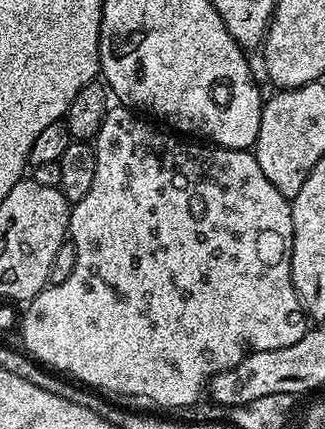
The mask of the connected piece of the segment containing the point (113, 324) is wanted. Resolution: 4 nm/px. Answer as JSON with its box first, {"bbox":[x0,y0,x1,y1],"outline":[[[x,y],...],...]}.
{"bbox":[20,104,308,408],"outline":[[[121,104],[111,105],[107,109],[104,124],[100,124],[100,132],[92,139],[96,156],[96,176],[92,176],[92,188],[88,188],[88,196],[84,196],[84,200],[73,203],[70,212],[68,238],[76,248],[76,268],[72,268],[72,276],[68,276],[64,284],[47,285],[35,298],[29,299],[25,307],[26,315],[23,313],[20,318],[21,345],[25,353],[41,365],[51,371],[61,372],[95,391],[110,396],[127,394],[130,398],[147,398],[158,406],[177,408],[192,405],[201,399],[216,375],[240,364],[240,360],[244,360],[247,354],[255,350],[271,350],[296,344],[296,340],[306,334],[308,315],[292,284],[290,265],[294,233],[291,199],[276,192],[268,176],[260,172],[260,164],[254,159],[253,153],[250,150],[229,150],[223,146],[199,144],[175,136],[165,129],[153,130],[149,124],[145,117]]]}

